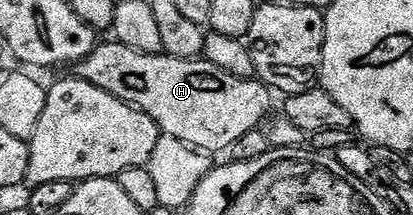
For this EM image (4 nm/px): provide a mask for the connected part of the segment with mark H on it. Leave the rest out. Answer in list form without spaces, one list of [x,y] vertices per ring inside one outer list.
[[[119,43],[111,44],[101,44],[88,60],[77,61],[74,66],[75,76],[81,81],[94,83],[94,87],[102,87],[102,91],[110,91],[110,95],[150,115],[163,136],[182,139],[182,143],[193,145],[195,149],[202,149],[209,155],[216,155],[219,149],[231,150],[238,139],[246,135],[246,131],[261,128],[260,120],[267,115],[272,105],[273,90],[259,79],[235,77],[203,59],[174,59],[165,52],[143,53]]]

